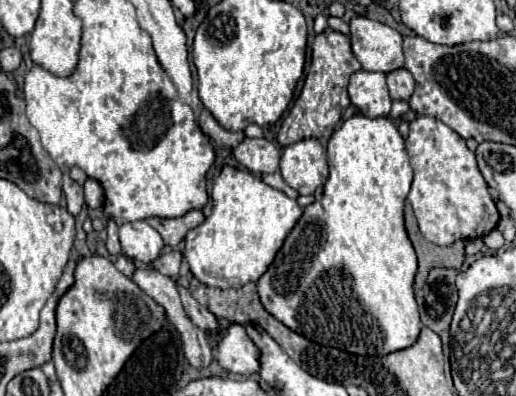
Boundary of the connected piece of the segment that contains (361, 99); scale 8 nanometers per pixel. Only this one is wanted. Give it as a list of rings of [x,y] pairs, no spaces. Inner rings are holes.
[[[356,71],[350,77],[348,85],[350,101],[368,117],[388,117],[390,113],[390,95],[386,85],[386,73],[380,71]]]

